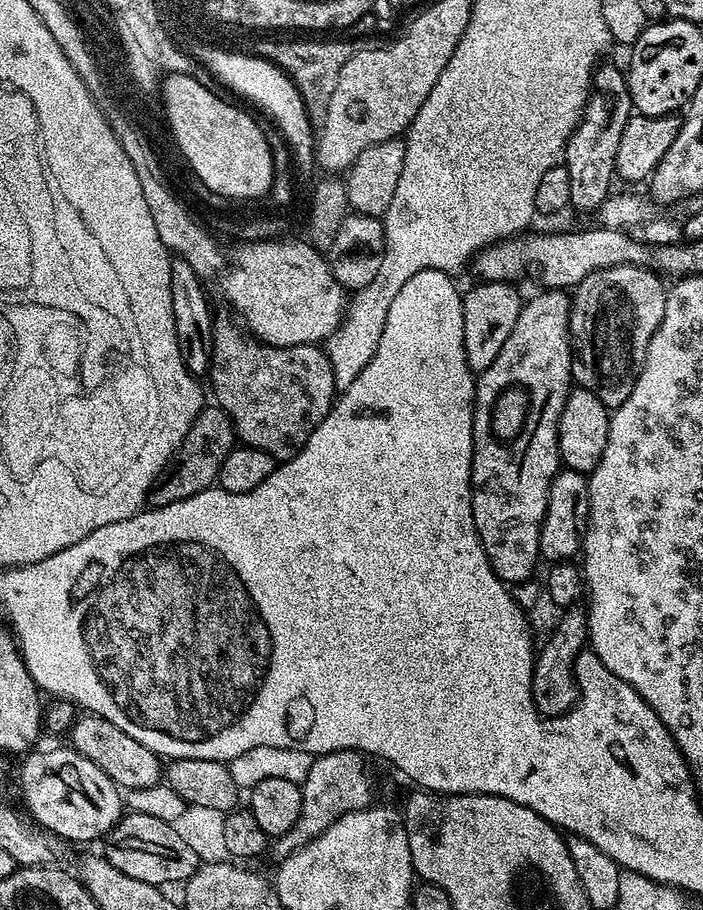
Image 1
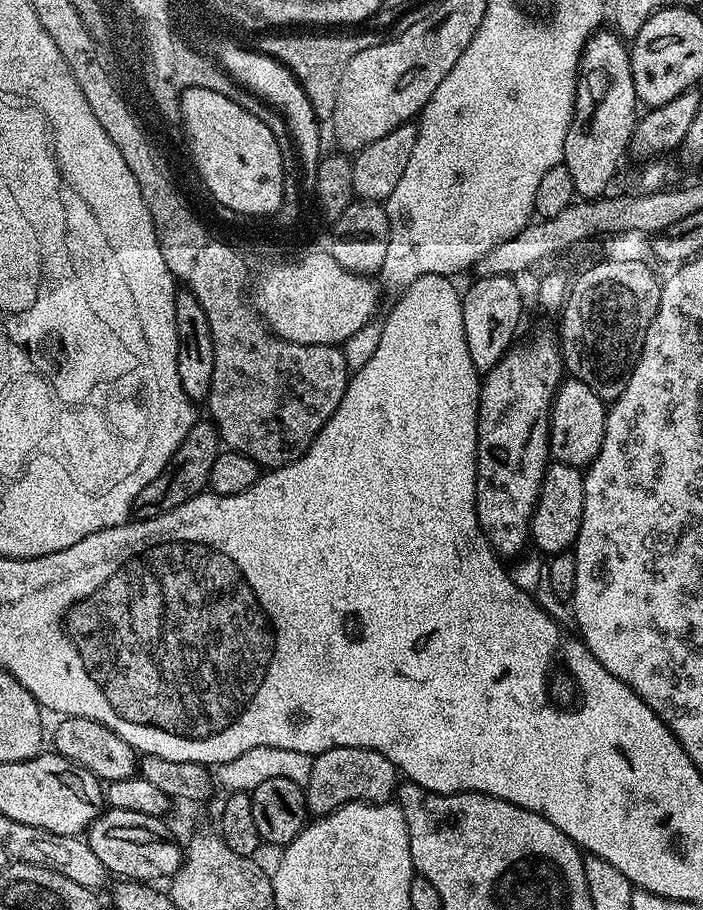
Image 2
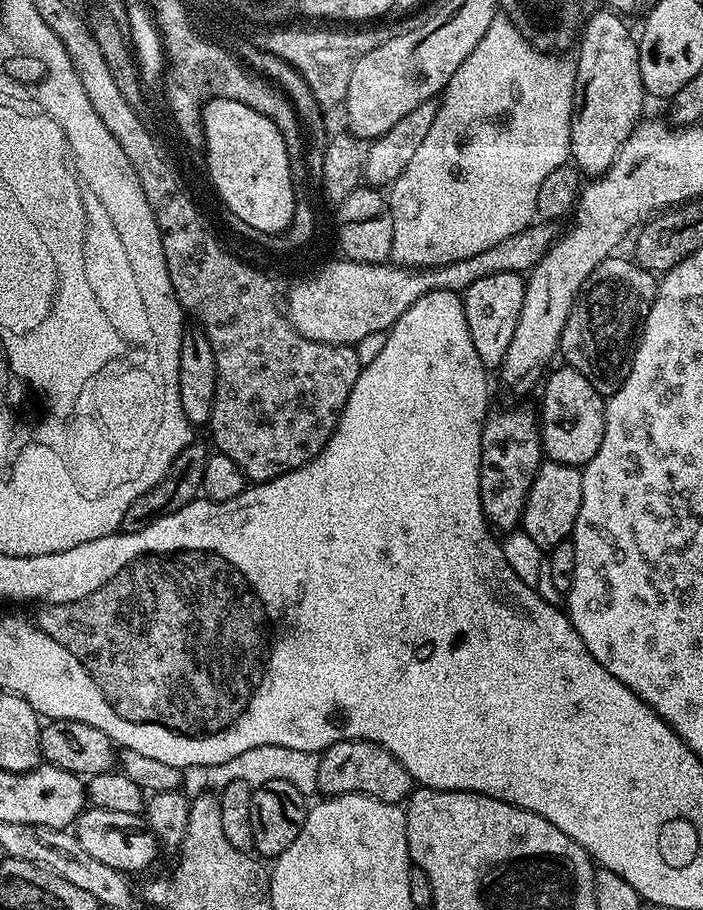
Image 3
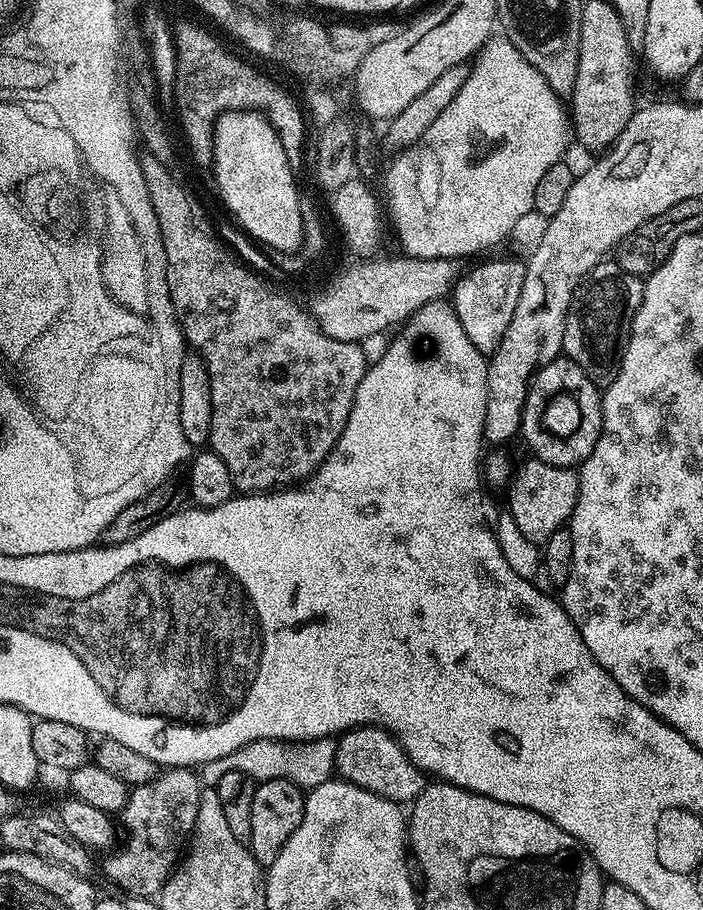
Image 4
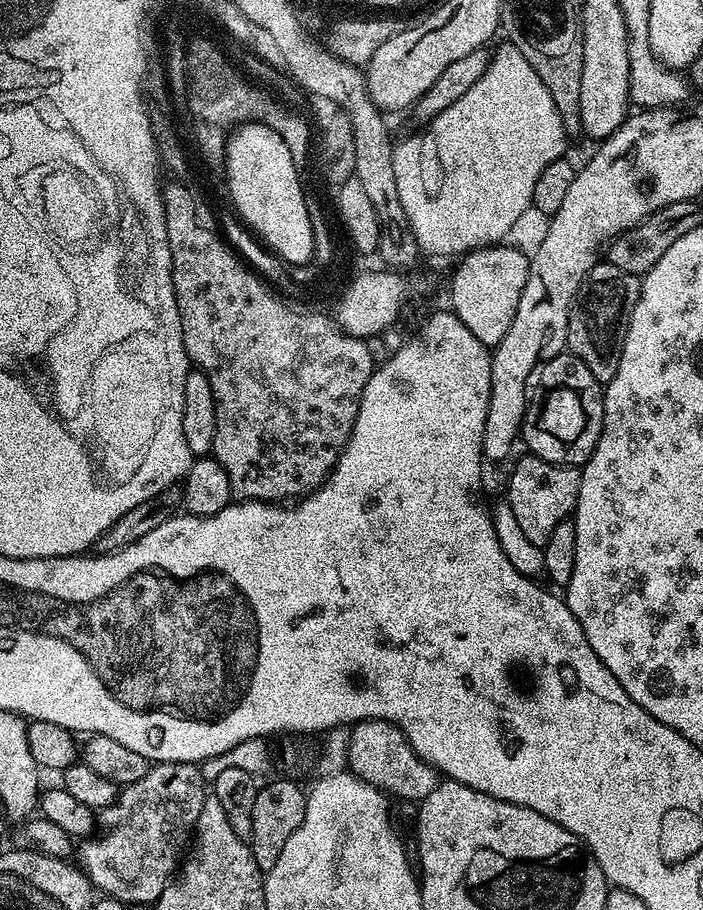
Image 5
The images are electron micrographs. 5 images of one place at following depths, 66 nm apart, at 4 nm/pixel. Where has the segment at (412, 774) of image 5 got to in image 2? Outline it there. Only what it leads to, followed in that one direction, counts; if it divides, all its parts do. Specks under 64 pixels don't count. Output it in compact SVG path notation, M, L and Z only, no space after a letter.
M338 746L312 757L310 782L304 788L304 797L308 799L308 811L313 817L329 816L336 808L347 804L386 804L396 795L398 787L398 769L378 750L359 748L358 746Z

